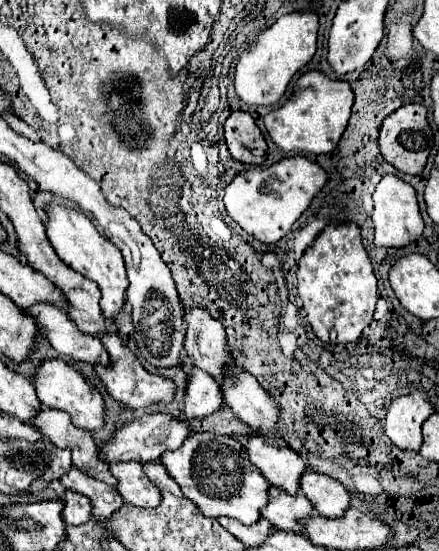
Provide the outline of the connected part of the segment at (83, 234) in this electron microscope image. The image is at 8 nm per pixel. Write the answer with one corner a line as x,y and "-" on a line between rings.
48,205
46,213
48,213
46,233
48,233
48,239
50,239
56,255
66,265
70,265
74,271
78,271
84,277
98,283
98,287
102,291
102,299
100,299
102,313
106,319
114,321
126,303
126,287
128,287
124,259
122,259
120,249
116,249
116,245
112,241
108,241
94,227
94,223
78,209
66,209
62,205

